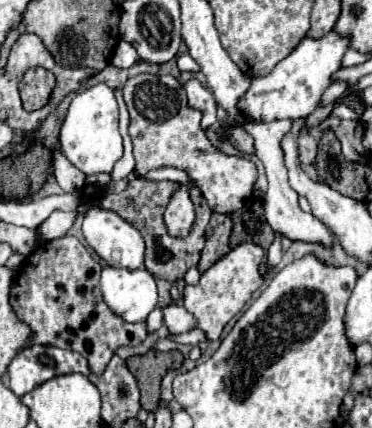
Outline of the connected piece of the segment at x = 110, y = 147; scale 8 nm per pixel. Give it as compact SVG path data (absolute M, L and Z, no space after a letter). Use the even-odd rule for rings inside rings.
M106 84L90 86L78 92L60 126L62 154L84 174L110 174L122 158L122 136L118 132L118 102Z

